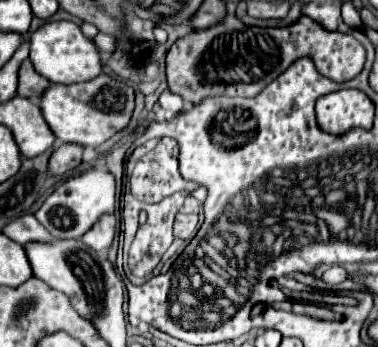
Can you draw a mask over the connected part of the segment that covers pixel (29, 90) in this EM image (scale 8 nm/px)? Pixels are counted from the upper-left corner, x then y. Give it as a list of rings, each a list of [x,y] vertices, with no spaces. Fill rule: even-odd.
[[[24,60],[22,62],[22,68],[20,68],[20,82],[18,82],[18,96],[24,96],[32,102],[38,102],[40,100],[40,94],[50,86],[50,82],[40,76],[32,62],[30,60]],[[36,90],[38,90],[38,96],[36,96]]]

